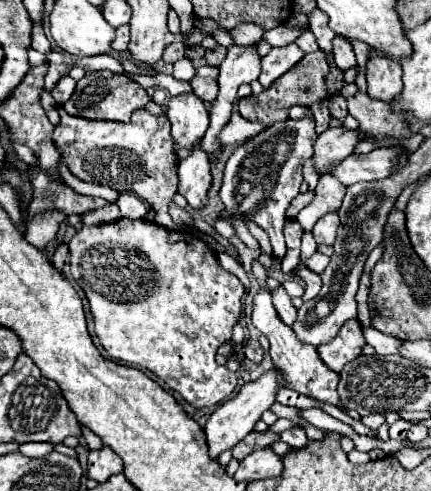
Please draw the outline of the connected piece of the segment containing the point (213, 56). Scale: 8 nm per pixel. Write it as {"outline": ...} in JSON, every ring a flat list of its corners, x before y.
{"outline":[[218,46,214,50,206,50,204,58,209,65,218,67,223,62,226,55,227,48,223,46]]}

